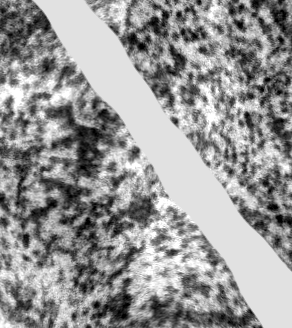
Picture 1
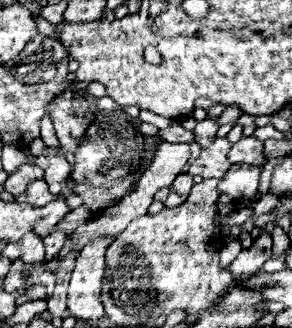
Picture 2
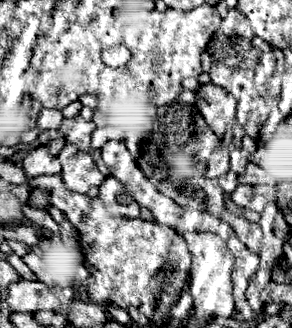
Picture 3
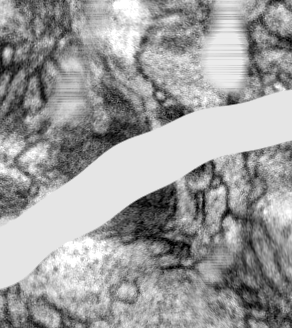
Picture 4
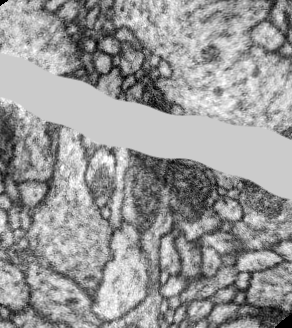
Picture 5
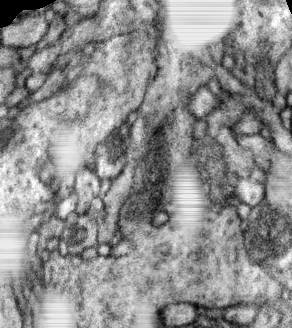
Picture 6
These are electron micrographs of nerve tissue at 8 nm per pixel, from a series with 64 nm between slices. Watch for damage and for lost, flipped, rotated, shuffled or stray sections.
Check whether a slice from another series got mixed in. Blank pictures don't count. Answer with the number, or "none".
1

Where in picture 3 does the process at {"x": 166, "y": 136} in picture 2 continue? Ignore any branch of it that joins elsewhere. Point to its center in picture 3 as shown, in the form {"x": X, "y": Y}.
{"x": 110, "y": 133}

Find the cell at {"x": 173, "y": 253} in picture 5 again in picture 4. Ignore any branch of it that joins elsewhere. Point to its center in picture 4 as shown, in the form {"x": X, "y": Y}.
{"x": 67, "y": 61}

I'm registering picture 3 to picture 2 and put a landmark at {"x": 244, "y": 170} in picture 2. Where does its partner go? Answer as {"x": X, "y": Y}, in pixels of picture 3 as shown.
{"x": 40, "y": 186}

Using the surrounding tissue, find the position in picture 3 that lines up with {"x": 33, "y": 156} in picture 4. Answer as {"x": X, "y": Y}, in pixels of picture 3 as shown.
{"x": 225, "y": 109}

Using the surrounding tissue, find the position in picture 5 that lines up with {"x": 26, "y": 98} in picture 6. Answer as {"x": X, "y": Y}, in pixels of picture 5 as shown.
{"x": 3, "y": 186}

